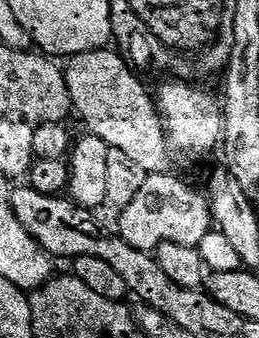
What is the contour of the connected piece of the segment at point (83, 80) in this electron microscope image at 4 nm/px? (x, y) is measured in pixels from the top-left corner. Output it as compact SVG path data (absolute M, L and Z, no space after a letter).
M108 51L81 52L67 61L68 68L66 64L63 69L64 81L75 115L84 119L88 127L85 129L91 135L102 138L102 142L106 142L109 148L122 150L122 154L138 162L144 172L167 172L173 167L173 153L157 101L153 93L151 96L144 89L143 82L135 76L137 73L130 67L129 61L119 51Z

